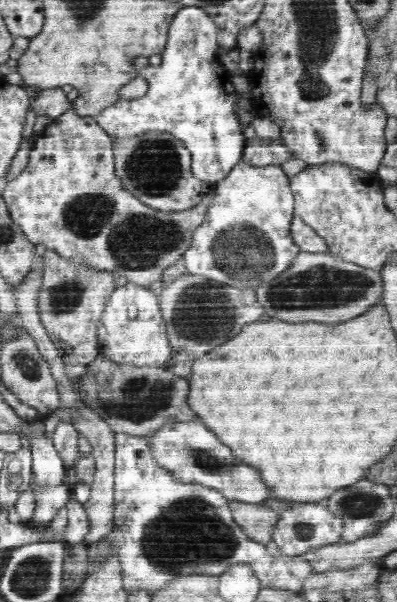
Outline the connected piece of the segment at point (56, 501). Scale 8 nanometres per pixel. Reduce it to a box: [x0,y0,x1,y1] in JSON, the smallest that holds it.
[25,475,71,529]

